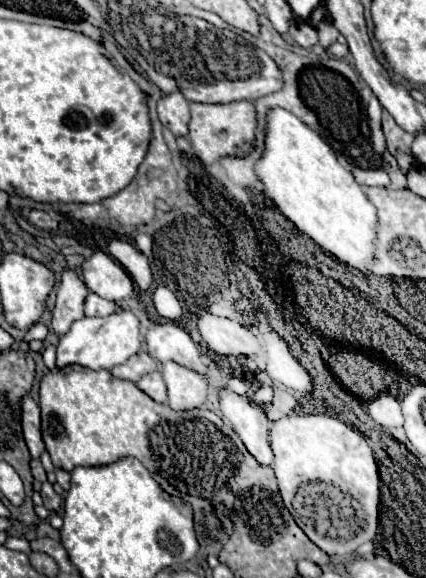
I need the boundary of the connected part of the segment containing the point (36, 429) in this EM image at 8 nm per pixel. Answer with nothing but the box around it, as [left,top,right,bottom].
[22,396,44,458]

